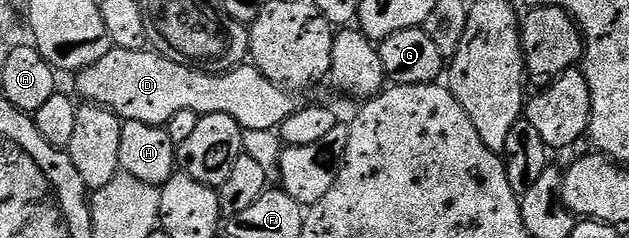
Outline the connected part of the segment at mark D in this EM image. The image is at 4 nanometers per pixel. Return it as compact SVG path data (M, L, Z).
M114 47L99 59L99 63L91 63L91 67L80 70L76 77L76 96L82 102L101 105L122 122L165 127L171 115L178 111L195 111L199 115L231 115L242 130L265 133L268 129L276 130L299 108L298 102L293 102L294 94L290 90L280 89L249 63L239 65L229 73L204 73L183 67L156 51L127 51Z

